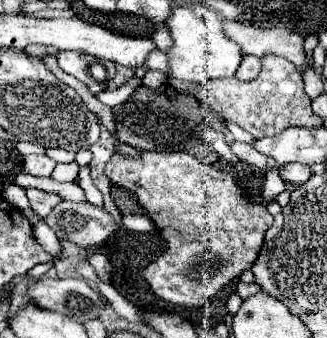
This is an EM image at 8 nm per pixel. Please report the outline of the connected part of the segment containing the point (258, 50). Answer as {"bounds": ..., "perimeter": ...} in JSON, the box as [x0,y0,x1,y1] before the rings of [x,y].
{"bounds":[224,19,308,72],"perimeter":[[[226,19],[224,32],[234,42],[240,44],[242,52],[254,54],[258,58],[264,56],[264,52],[284,56],[300,72],[306,70],[306,66],[308,66],[308,58],[304,56],[304,48],[302,48],[304,38],[284,26],[276,26],[276,28],[266,30],[266,28],[240,24],[240,21],[237,20]]]}

